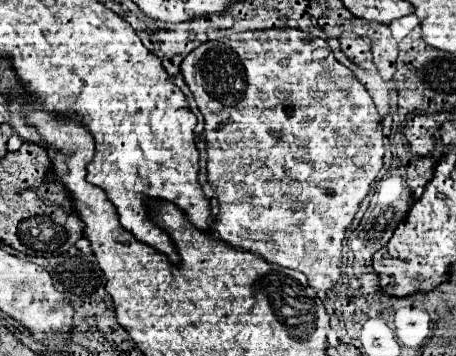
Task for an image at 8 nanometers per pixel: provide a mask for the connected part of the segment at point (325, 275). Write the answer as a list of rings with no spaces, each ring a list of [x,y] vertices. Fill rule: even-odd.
[[[272,28],[272,30],[254,30],[254,32],[242,32],[234,34],[222,40],[210,40],[200,44],[196,50],[192,50],[182,66],[184,82],[188,84],[190,92],[194,94],[196,106],[204,116],[204,134],[206,134],[206,170],[208,170],[208,182],[214,188],[214,194],[220,204],[220,212],[214,220],[214,232],[220,236],[220,240],[232,244],[234,248],[250,250],[268,262],[300,270],[306,274],[308,282],[316,290],[332,288],[340,278],[340,264],[342,264],[342,240],[344,232],[354,220],[354,214],[366,196],[366,190],[370,190],[370,184],[376,180],[378,172],[382,170],[382,158],[384,158],[384,132],[382,132],[382,118],[366,92],[366,88],[358,82],[358,78],[340,64],[328,42],[322,38],[316,38],[312,34],[306,34],[302,30],[292,28]]]

